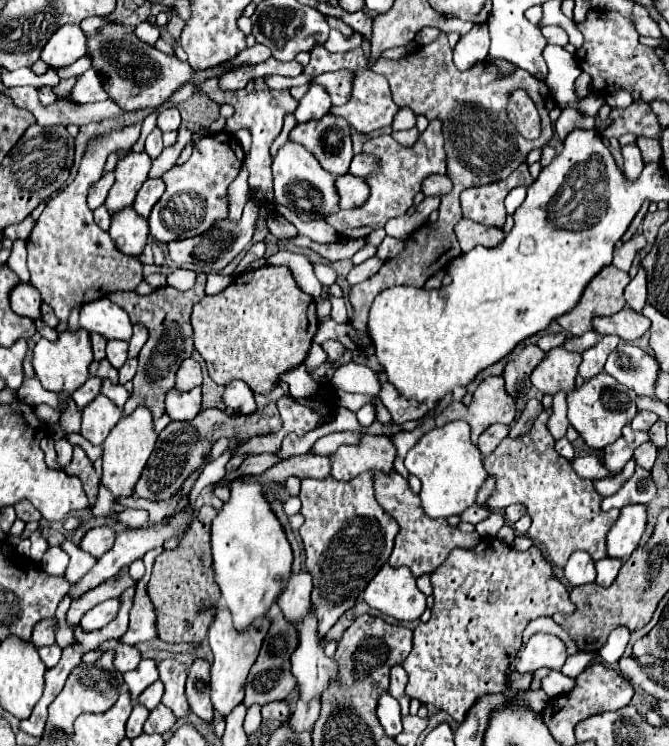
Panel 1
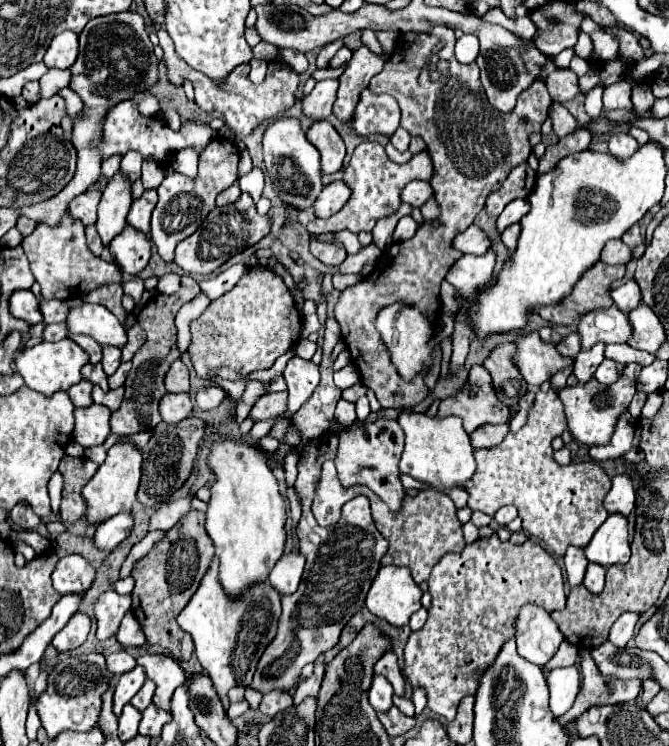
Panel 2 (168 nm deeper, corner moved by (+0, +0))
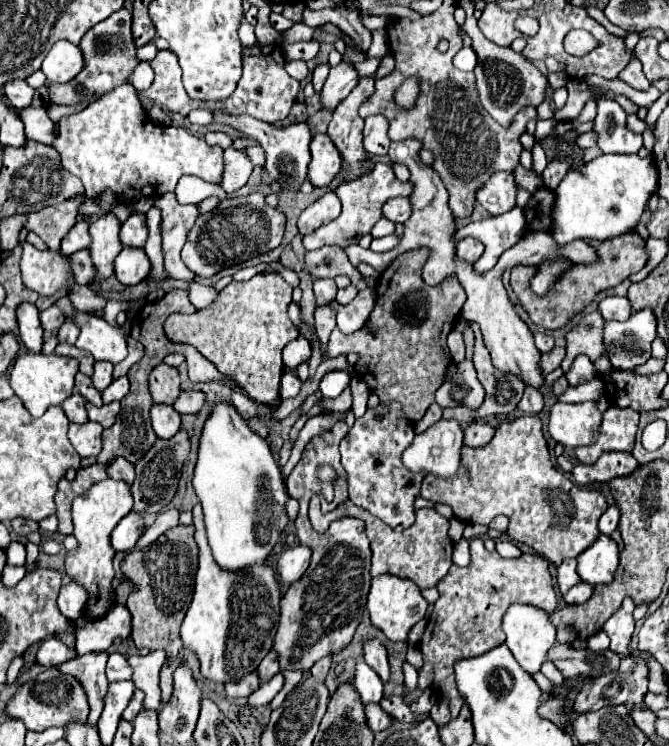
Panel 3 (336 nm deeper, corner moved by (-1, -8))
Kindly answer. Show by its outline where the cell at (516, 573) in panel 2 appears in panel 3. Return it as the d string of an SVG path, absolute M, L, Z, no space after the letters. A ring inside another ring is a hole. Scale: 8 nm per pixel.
M480 539L470 543L472 561L468 567L450 567L448 575L438 581L440 599L434 603L434 611L428 619L420 651L424 655L424 667L420 669L420 685L430 685L434 691L450 699L452 719L458 717L464 705L454 683L454 661L482 655L504 643L502 615L512 603L530 603L542 607L548 613L556 609L554 577L548 571L548 561L540 555L532 557L524 553L518 559L504 559L496 551L488 553Z

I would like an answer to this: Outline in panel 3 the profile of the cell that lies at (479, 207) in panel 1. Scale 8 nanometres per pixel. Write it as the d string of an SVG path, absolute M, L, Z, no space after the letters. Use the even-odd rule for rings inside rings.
M492 173L484 189L476 193L476 201L490 213L502 215L516 205L516 183L512 173Z

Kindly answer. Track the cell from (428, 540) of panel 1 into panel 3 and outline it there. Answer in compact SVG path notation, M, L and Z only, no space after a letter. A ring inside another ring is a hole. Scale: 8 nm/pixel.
M314 495L310 501L310 521L312 521L312 527L320 533L324 533L332 521L346 517L346 515L360 517L366 523L366 537L370 539L370 549L372 549L372 567L370 567L372 577L378 577L384 573L396 575L400 579L414 581L420 589L428 589L428 587L436 587L436 583L448 573L448 569L452 565L452 549L454 549L454 545L448 537L450 523L442 515L438 515L434 509L418 509L414 525L402 533L396 533L386 523L372 517L368 511L356 507L352 501L346 501L328 513L320 511L318 495Z

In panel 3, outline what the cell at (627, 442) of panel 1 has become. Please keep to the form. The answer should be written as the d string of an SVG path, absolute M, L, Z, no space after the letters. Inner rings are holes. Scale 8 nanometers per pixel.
M610 407L602 415L600 437L592 445L576 447L574 457L580 463L594 463L606 451L630 451L636 439L638 429L638 413L630 407L616 409Z

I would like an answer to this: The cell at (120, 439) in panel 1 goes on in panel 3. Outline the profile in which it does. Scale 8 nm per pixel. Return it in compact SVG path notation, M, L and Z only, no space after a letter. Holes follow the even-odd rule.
M106 479L102 483L92 485L86 493L78 495L72 503L74 537L78 539L78 547L74 551L66 553L64 569L66 569L66 575L72 581L76 581L78 585L82 585L88 593L88 601L84 607L84 615L88 615L88 619L94 619L94 621L102 619L114 607L112 559L114 559L116 551L110 545L110 533L120 523L120 519L130 513L132 503L134 501L130 495L130 485L126 485L124 481L114 481L114 479Z

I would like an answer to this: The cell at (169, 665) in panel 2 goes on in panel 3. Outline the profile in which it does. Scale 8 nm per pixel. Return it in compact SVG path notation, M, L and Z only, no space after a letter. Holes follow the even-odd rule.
M162 649L150 651L148 655L132 655L128 657L128 663L134 671L132 683L144 691L144 709L158 709L160 707L160 681L158 673L166 661L166 655Z

